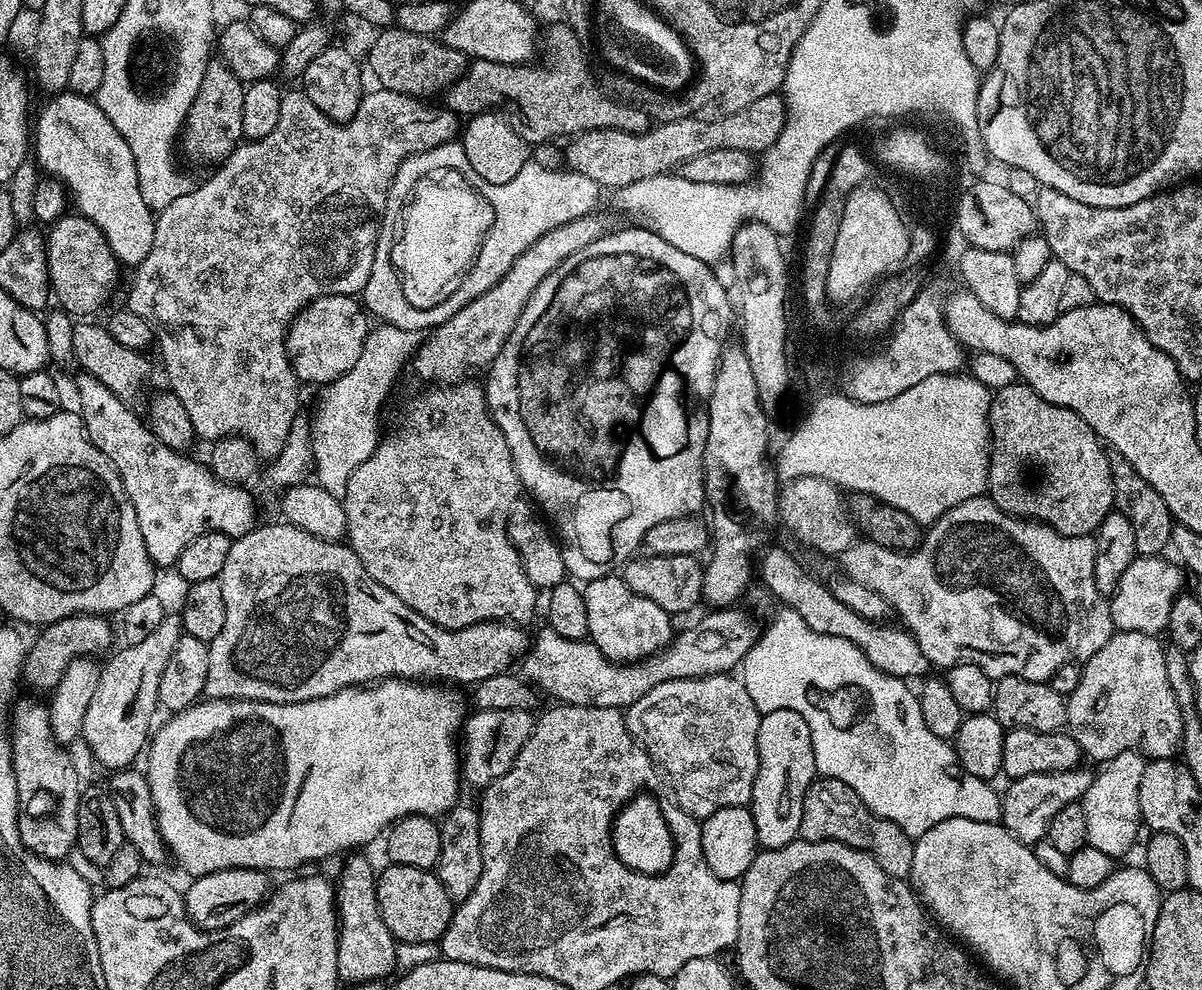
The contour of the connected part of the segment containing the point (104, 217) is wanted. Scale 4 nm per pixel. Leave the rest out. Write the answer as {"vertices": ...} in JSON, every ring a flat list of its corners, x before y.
{"vertices":[[65,90,55,93,51,98,46,99,44,105,40,108,40,113,35,113,34,116,34,131,30,136,30,144,34,149,34,156,36,152,36,160,40,163,41,173,47,174,53,180,60,180,64,187,67,188,71,203,74,205,75,211,79,215,85,216,87,220,92,220,94,226,98,226,104,232,106,242,110,246,110,250,114,253,117,260,124,266,135,266,140,264,146,258,146,254,150,254,150,246,154,246,154,226,156,225,156,218,150,206,146,206,146,202,142,199,142,192,138,190,138,172,137,167,134,166,134,154,130,154,130,146,122,134,118,134,118,130,114,130,114,124,110,122,110,118,106,118,106,114,102,114,102,110,96,104,95,99,80,96,71,90]]}

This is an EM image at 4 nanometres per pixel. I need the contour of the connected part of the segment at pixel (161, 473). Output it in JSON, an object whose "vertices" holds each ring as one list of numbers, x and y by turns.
{"vertices":[[80,374,76,380,76,396,80,399,78,411,84,420,84,429,88,440,98,446,98,450,114,466,119,474,122,486,134,506,134,514,138,518,138,526,142,530,142,542,146,542,146,550,152,558,152,563,161,569,171,569,176,560,198,538,207,532,227,532,235,538,244,536,250,529,257,527,256,500,247,492,247,487,228,483,212,475,207,467,196,460,191,460,188,454,166,446,151,432,149,425,136,412,131,412,129,405,118,399,98,378]]}

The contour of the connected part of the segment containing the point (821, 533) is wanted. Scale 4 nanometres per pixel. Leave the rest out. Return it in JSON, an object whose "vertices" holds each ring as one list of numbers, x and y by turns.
{"vertices":[[803,476,789,480,778,492,778,520,785,524,802,543,832,558,855,544,858,529,849,516,849,509,841,489,821,476]]}

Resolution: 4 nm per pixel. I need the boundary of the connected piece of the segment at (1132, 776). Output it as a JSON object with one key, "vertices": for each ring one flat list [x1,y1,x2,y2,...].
{"vertices":[[1123,752,1114,758,1103,761,1104,768,1093,775,1090,790,1083,798,1086,814,1087,847,1102,850,1102,854,1119,858,1136,848,1135,834,1141,822,1138,806,1138,786,1142,786,1145,757,1139,752]]}

